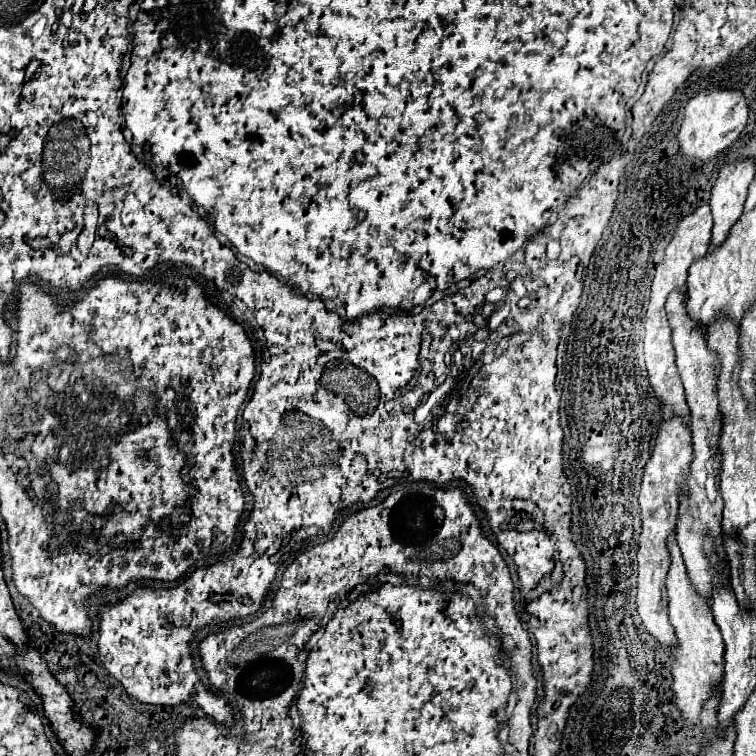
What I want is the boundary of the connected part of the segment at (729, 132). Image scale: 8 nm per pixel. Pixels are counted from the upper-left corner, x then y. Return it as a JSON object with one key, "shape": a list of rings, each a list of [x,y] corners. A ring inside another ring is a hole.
{"shape":[[[729,88],[701,90],[685,106],[685,118],[679,130],[679,144],[683,154],[693,162],[715,158],[739,138],[739,134],[747,124],[747,114],[749,108],[741,90],[729,90]]]}

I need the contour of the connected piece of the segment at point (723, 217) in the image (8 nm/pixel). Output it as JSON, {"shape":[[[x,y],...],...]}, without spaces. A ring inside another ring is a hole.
{"shape":[[[747,158],[741,162],[729,162],[721,166],[721,172],[711,188],[711,210],[713,210],[713,238],[711,244],[723,244],[731,226],[739,220],[745,200],[747,186],[755,176],[755,160]]]}

